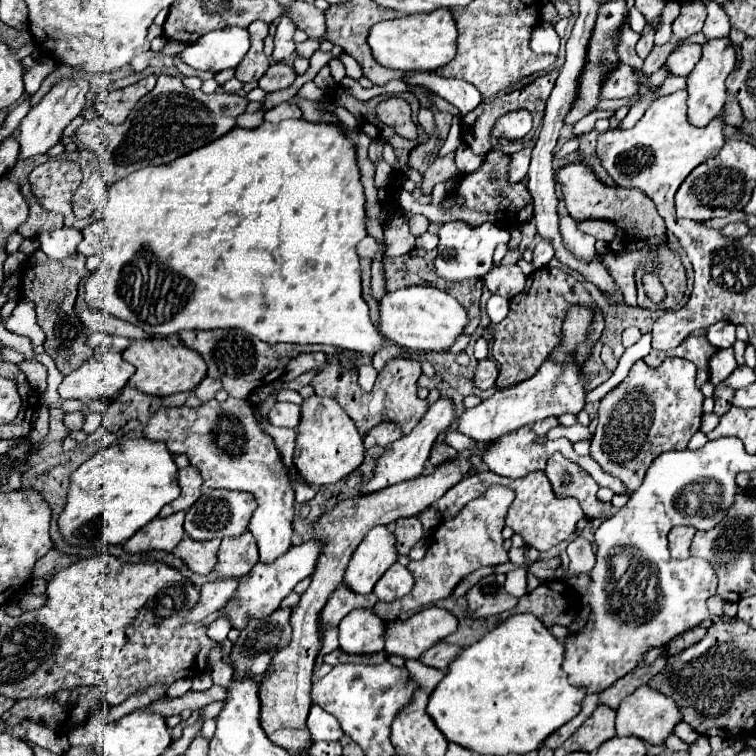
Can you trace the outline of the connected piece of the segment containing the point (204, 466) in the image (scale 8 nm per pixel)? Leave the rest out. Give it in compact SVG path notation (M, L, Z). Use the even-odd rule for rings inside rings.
M228 398L224 404L210 400L200 408L160 408L148 420L142 430L144 438L152 442L164 442L170 454L186 454L190 464L198 468L206 488L226 488L240 490L254 496L258 508L250 520L250 532L258 542L260 562L272 562L290 550L292 538L292 518L294 510L294 490L288 482L284 464L274 446L274 440L260 432L252 408L246 400ZM220 418L230 418L230 436L218 436Z

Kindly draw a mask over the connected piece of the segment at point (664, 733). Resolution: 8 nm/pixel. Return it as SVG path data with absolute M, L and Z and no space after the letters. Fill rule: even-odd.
M642 686L636 692L632 692L616 710L616 736L636 736L640 740L646 740L648 744L664 744L666 738L674 732L676 724L682 722L682 714L678 712L678 706L668 696L662 696L662 692Z

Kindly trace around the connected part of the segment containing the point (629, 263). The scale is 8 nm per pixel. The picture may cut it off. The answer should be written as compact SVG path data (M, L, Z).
M638 250L638 252L630 252L630 254L614 254L608 252L604 258L606 268L610 270L610 276L614 278L614 282L618 284L618 288L624 294L624 302L628 306L636 304L636 282L634 282L634 270L636 266L644 260L648 262L652 258L652 252L648 250Z

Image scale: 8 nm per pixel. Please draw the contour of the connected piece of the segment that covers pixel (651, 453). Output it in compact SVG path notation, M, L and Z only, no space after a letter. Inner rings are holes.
M666 358L658 368L634 362L630 374L610 390L598 410L598 428L592 438L590 456L606 474L616 476L628 490L636 490L656 456L668 450L684 450L700 428L702 392L694 386L696 368L682 358Z

